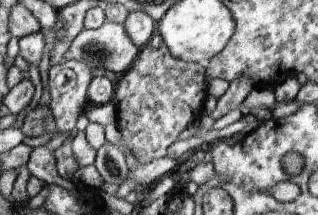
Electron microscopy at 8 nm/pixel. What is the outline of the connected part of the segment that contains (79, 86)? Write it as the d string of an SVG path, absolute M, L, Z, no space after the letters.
M76 60L50 67L50 108L59 131L75 131L79 115L84 114L88 101L88 87L95 67Z

